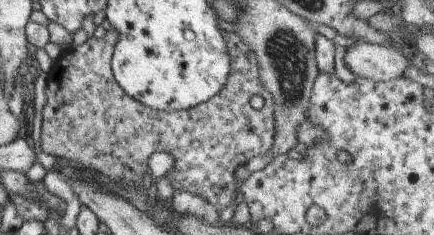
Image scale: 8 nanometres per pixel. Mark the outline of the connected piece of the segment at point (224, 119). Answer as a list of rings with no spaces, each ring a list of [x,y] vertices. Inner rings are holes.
[[[116,30],[105,31],[102,38],[89,37],[80,45],[70,46],[62,51],[46,72],[45,104],[41,110],[40,148],[49,156],[60,157],[73,161],[96,171],[112,183],[123,182],[129,187],[137,187],[141,183],[142,174],[148,170],[148,158],[153,153],[164,152],[173,157],[173,168],[167,173],[172,189],[185,191],[206,200],[217,212],[222,213],[229,208],[235,198],[238,186],[233,183],[233,172],[239,165],[253,156],[267,154],[271,148],[274,124],[272,117],[273,99],[258,80],[257,57],[245,52],[242,40],[233,32],[222,30],[222,37],[226,42],[226,49],[230,60],[230,74],[223,83],[221,90],[216,92],[205,102],[196,104],[188,109],[178,111],[155,111],[141,104],[141,102],[127,96],[112,75],[110,58],[116,43]],[[251,96],[263,98],[263,105],[253,109],[249,105]],[[101,106],[107,116],[101,116]],[[119,118],[131,118],[133,124],[119,124]]]

